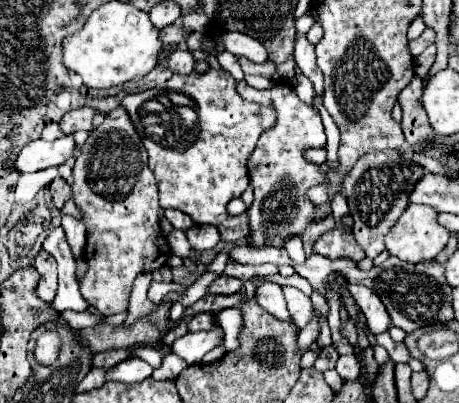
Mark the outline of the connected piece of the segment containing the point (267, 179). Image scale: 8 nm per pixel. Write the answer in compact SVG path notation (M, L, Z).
M245 80L237 82L237 92L257 104L271 106L277 112L277 122L265 130L257 142L255 152L249 160L249 176L255 190L255 200L249 206L249 246L261 250L267 246L267 240L281 236L283 240L291 236L301 236L315 214L315 204L307 198L307 190L327 180L327 172L321 164L313 164L305 158L309 148L325 148L327 136L321 122L321 116L315 108L303 104L295 94L291 84L277 84L269 90L249 88Z

